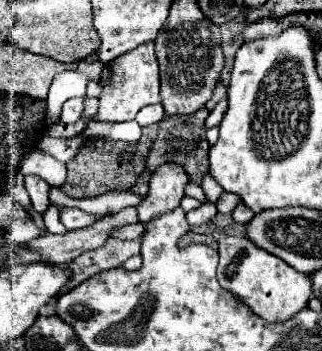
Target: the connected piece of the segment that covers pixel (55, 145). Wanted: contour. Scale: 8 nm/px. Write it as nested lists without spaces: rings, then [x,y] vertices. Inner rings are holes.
[[[82,132],[79,136],[75,136],[75,138],[51,138],[51,136],[43,136],[41,140],[39,140],[39,148],[41,150],[45,150],[45,152],[49,152],[53,158],[57,158],[59,162],[63,162],[63,164],[67,164],[67,162],[71,162],[73,158],[75,158],[75,154],[77,154],[77,150],[81,148],[81,144],[85,143],[87,139],[86,135]]]

